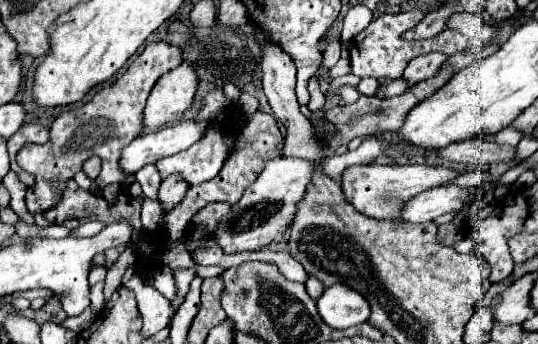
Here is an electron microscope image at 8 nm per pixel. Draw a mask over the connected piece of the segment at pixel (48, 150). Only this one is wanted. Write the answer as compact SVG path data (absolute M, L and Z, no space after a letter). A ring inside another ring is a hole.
M158 42L158 44L148 44L144 48L144 52L140 56L136 56L130 66L122 72L122 76L110 84L104 86L100 92L96 92L96 96L74 110L62 112L52 128L50 128L50 140L44 146L24 146L18 154L18 164L30 172L36 180L36 184L32 188L28 188L26 192L26 206L30 214L44 214L46 210L50 210L50 206L54 206L54 202L58 202L58 198L62 196L62 190L66 190L66 182L74 178L76 172L82 170L84 160L88 160L90 156L100 156L102 158L102 172L98 176L98 180L92 184L92 194L94 196L102 196L102 190L114 182L122 182L124 178L128 178L120 168L118 168L118 158L120 152L126 144L130 144L140 132L142 132L142 110L146 106L146 98L154 86L154 82L170 72L172 68L176 68L182 62L180 58L180 50L172 44L166 42Z

